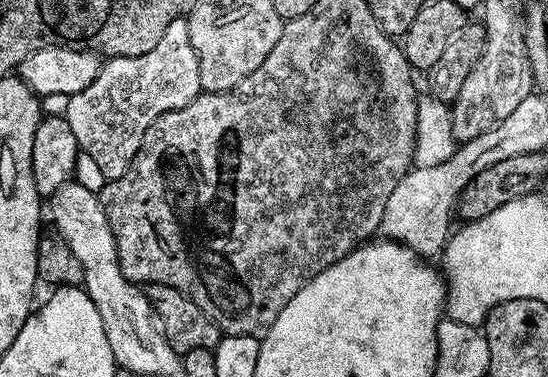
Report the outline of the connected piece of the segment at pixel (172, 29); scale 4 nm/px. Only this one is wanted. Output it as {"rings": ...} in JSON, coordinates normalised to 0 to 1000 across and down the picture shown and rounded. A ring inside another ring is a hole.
{"rings":[[[330,45],[303,66],[296,109],[274,141],[199,154],[150,247],[124,255],[117,313],[128,321],[148,403],[172,416],[192,477],[214,475],[239,438],[277,324],[296,310],[296,300],[347,279],[367,241],[361,151],[354,119],[347,119],[341,48]]]}

